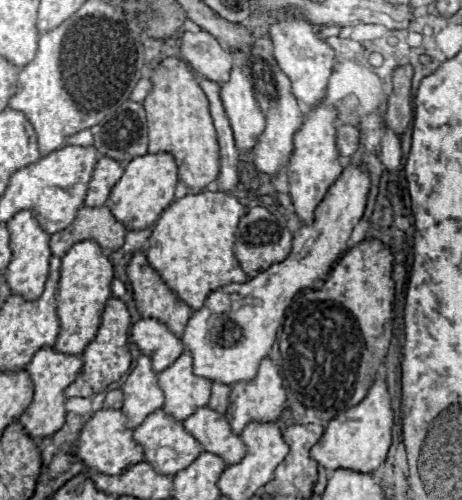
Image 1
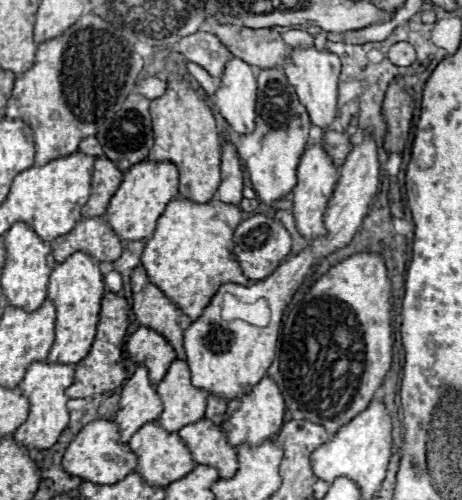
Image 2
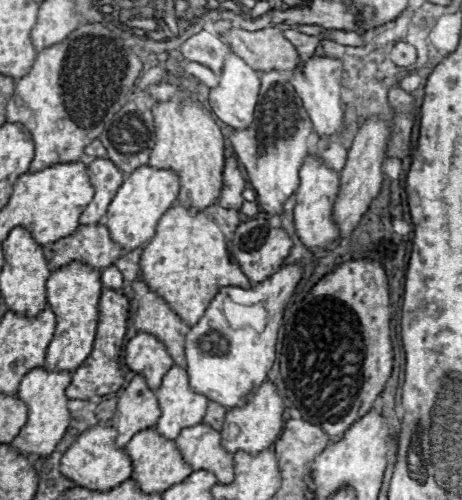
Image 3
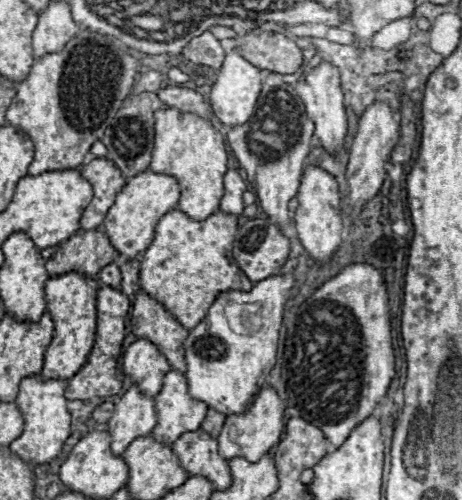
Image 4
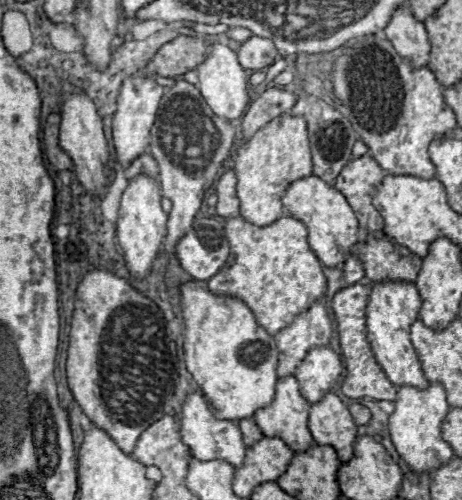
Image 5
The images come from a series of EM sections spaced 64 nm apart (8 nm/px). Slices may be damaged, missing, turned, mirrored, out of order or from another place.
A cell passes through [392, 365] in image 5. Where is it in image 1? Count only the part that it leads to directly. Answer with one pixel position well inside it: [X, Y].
[86, 284]

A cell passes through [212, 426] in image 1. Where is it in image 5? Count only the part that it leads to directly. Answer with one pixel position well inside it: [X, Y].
[265, 459]

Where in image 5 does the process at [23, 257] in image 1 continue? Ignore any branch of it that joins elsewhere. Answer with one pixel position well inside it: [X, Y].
[441, 282]

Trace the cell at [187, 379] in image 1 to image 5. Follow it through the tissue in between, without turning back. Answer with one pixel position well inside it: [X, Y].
[286, 417]

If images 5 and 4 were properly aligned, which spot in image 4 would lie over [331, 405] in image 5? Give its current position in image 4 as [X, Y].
[130, 405]

